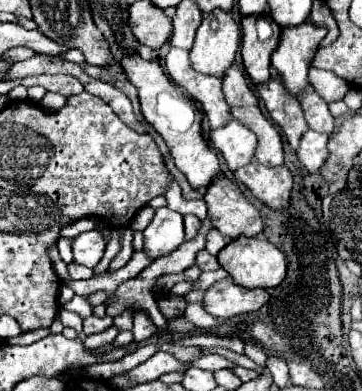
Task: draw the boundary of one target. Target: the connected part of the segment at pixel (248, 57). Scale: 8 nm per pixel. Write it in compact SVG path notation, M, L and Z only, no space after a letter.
M249 16L241 20L243 24L241 56L243 56L243 66L249 78L253 80L253 84L259 86L261 82L267 82L271 78L271 54L279 46L281 28L269 16L266 16L270 20L273 36L267 42L259 42L256 28L257 17L259 16Z

